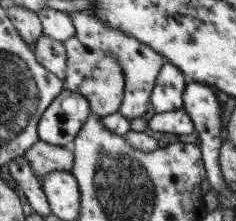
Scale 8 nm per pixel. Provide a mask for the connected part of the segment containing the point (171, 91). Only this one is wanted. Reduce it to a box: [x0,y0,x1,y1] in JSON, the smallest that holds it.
[150,64,188,112]

